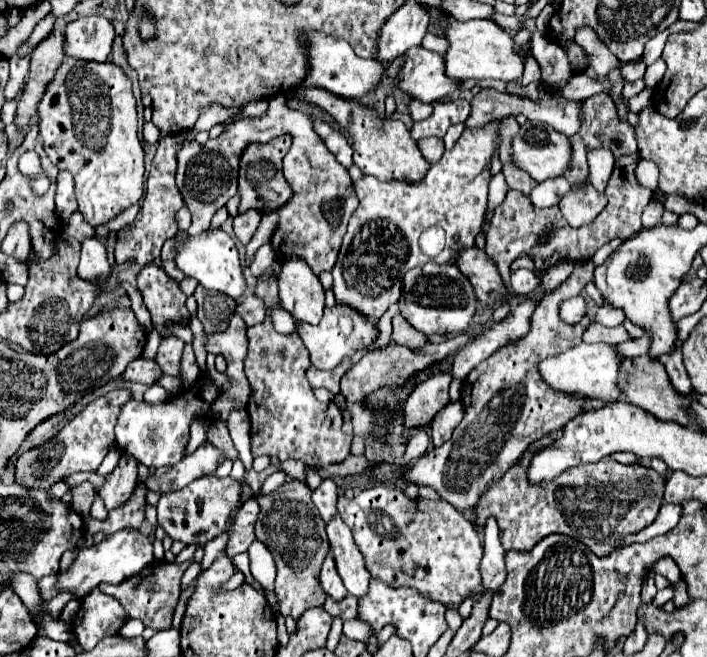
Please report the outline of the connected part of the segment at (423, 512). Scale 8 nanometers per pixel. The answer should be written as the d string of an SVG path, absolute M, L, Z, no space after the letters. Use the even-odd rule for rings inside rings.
M372 486L354 494L354 498L338 496L336 508L352 530L368 572L374 578L390 586L412 586L446 608L460 606L472 588L480 584L478 564L484 550L478 532L446 500L412 500L400 488Z

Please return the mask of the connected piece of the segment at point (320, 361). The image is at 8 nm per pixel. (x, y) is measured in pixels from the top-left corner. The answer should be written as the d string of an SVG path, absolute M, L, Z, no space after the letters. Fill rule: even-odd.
M336 304L334 308L326 308L324 310L324 318L320 322L320 326L300 326L298 330L298 336L302 338L302 342L306 344L308 352L310 352L310 360L316 368L332 368L332 366L338 366L342 362L344 356L352 356L354 352L358 350L364 350L364 348L370 348L376 338L378 338L378 332L376 332L376 326L366 322L364 318L360 318L360 314L356 314L356 310L348 310L348 306L340 306ZM342 318L352 318L354 320L354 332L342 332L340 328L340 320Z

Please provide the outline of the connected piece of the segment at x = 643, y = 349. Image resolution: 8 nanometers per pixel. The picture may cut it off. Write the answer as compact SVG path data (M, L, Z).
M644 335L640 338L627 340L618 344L617 351L621 356L625 358L636 357L646 355L648 353L649 346L650 337L648 335Z

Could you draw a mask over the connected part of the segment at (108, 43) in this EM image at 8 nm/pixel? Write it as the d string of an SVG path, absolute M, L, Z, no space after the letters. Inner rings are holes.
M86 16L64 30L64 54L76 60L108 62L114 40L112 24L102 16Z

